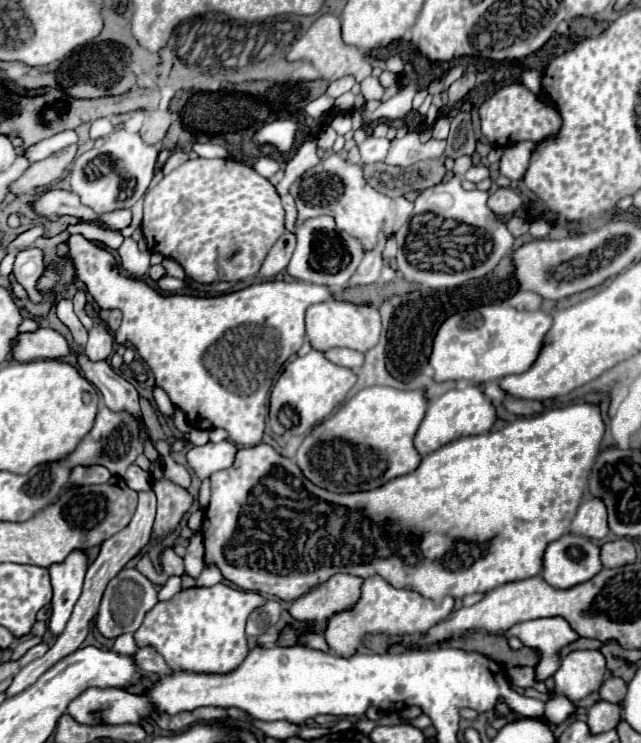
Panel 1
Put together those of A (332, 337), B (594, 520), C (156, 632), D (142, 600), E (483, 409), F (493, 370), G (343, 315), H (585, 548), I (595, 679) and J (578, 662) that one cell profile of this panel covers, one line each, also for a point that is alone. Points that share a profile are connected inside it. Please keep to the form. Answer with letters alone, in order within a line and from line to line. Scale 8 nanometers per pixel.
A G
B
C
D
E
F
H
I J

